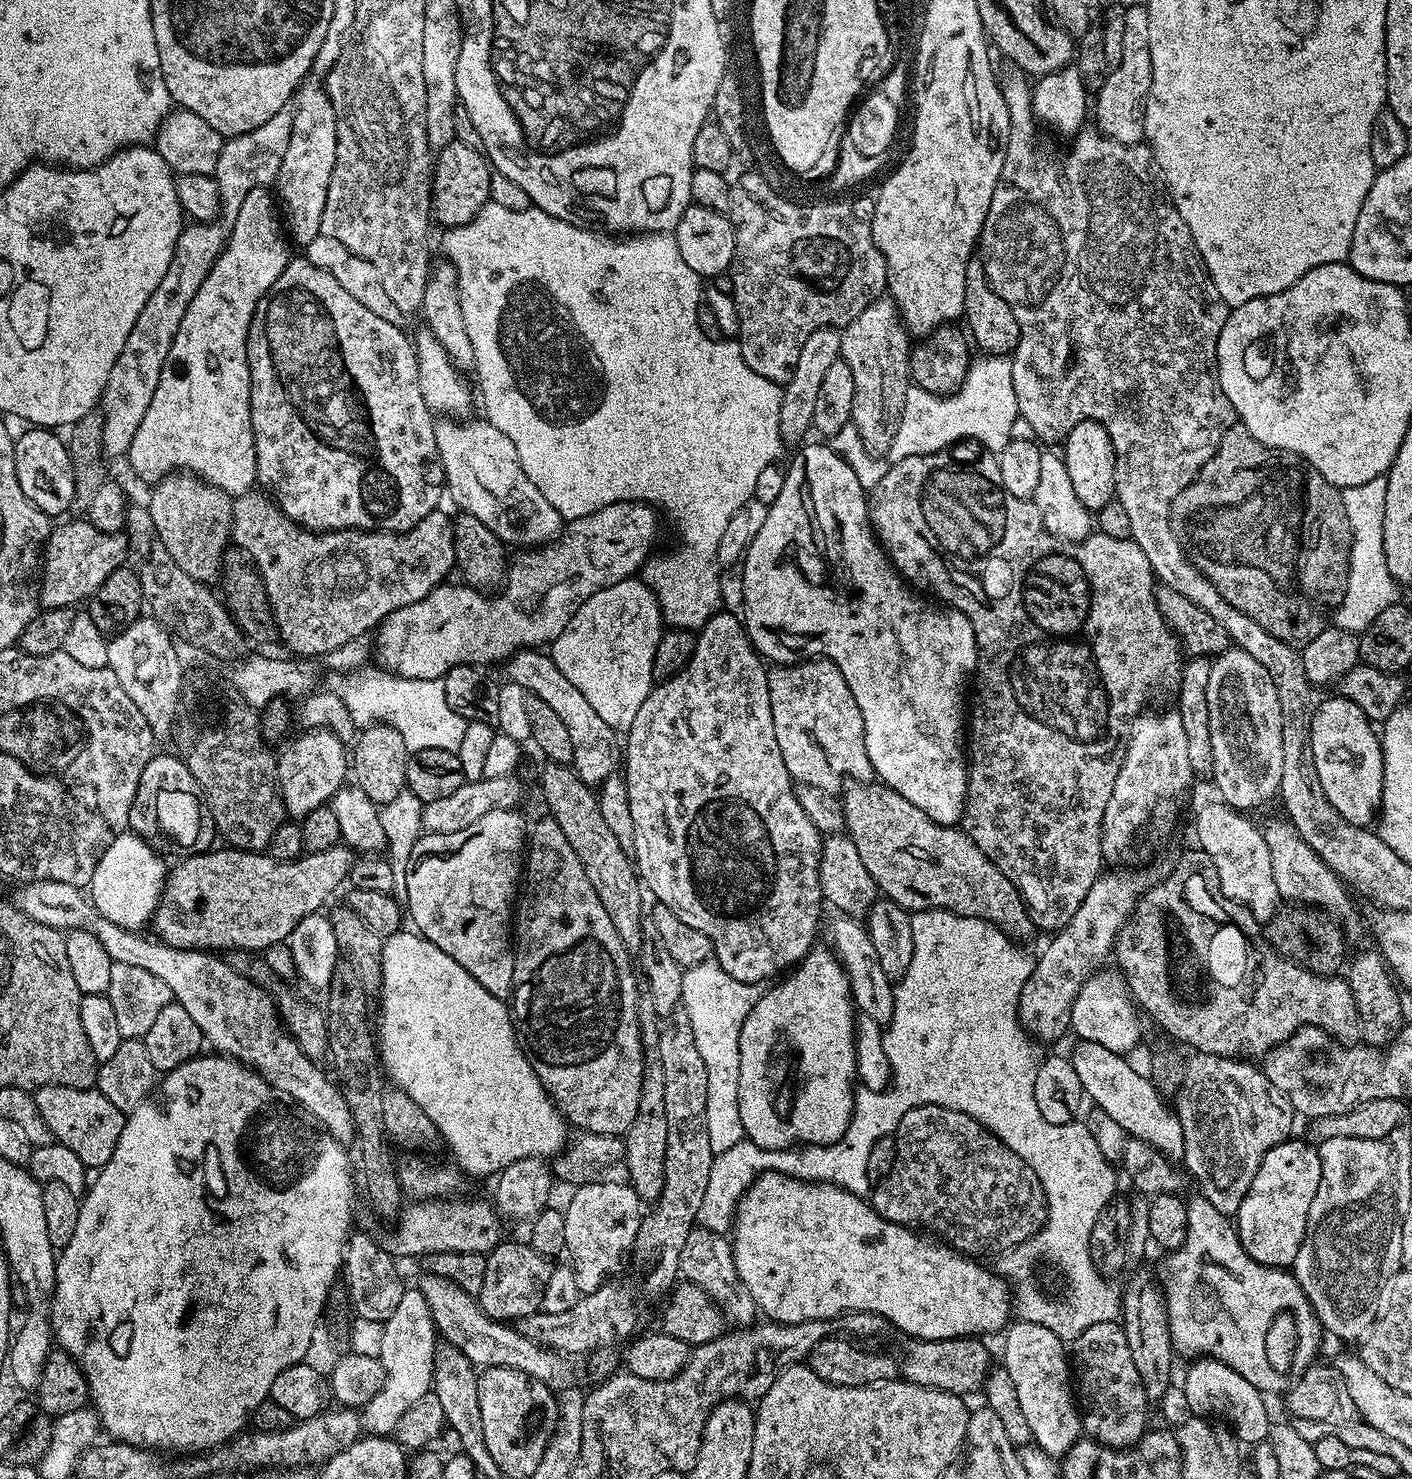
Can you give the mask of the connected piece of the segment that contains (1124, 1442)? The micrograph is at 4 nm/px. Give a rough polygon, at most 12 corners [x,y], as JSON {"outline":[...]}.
{"outline":[[1123,1325],[1084,1329],[1070,1358],[1083,1433],[1132,1447],[1150,1407]]}

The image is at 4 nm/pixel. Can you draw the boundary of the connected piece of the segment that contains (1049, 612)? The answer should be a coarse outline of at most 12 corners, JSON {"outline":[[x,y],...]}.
{"outline":[[975,442],[868,518],[974,630],[968,837],[1052,934],[1152,686],[1150,558]]}

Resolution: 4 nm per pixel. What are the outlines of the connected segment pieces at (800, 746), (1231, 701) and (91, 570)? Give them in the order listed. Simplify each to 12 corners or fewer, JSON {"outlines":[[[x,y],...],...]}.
{"outlines":[[[833,660],[773,667],[793,781],[839,793],[874,773]],[[1212,660],[1211,779],[1256,808],[1282,782],[1282,706],[1262,662]],[[51,529],[44,608],[87,601],[129,559],[124,532]]]}

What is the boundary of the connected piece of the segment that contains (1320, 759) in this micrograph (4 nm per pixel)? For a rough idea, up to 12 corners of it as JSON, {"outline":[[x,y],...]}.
{"outline":[[1333,694],[1312,714],[1312,757],[1346,822],[1377,819],[1384,750]]}

